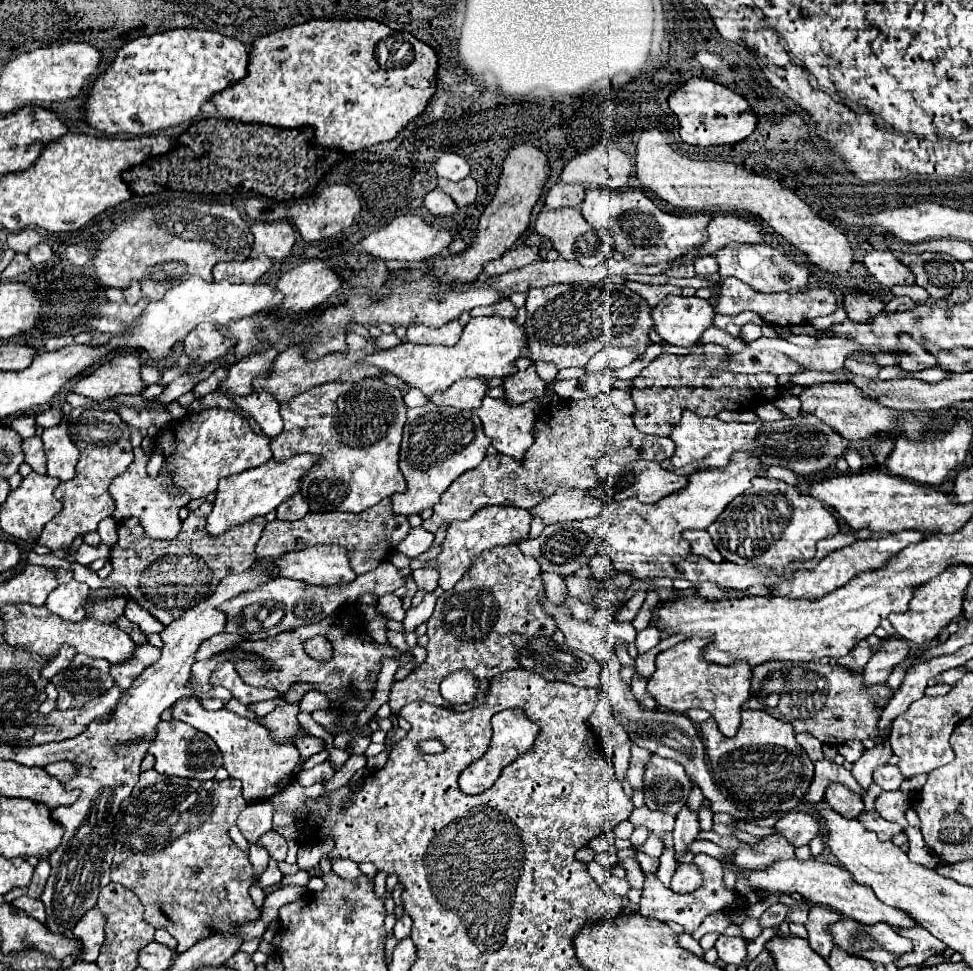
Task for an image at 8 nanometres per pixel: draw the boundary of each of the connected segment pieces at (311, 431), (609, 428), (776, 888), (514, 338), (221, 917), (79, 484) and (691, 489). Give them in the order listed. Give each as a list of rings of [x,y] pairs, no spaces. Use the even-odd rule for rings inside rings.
[[[365,378],[361,382],[327,382],[321,386],[313,386],[307,392],[293,396],[291,400],[281,404],[281,418],[285,422],[283,430],[277,438],[271,440],[271,450],[275,460],[291,458],[295,454],[315,454],[321,456],[319,464],[309,472],[303,480],[301,494],[305,496],[311,512],[331,512],[343,510],[359,514],[383,498],[393,494],[401,494],[407,490],[405,478],[399,472],[399,442],[405,426],[407,406],[403,404],[403,396],[399,388],[387,386],[379,378]]]
[[[627,390],[614,391],[613,393],[607,394],[599,394],[599,396],[595,396],[595,398],[585,398],[585,400],[577,400],[577,402],[561,402],[561,406],[559,408],[545,408],[543,410],[543,414],[537,418],[537,438],[535,438],[535,442],[533,442],[533,446],[529,448],[529,452],[527,452],[527,456],[525,456],[525,460],[521,460],[521,462],[517,462],[517,460],[513,460],[513,458],[509,458],[509,456],[503,456],[503,454],[495,454],[495,456],[487,456],[477,468],[473,468],[473,470],[467,470],[467,472],[463,472],[447,490],[445,490],[445,494],[441,496],[441,502],[433,508],[435,512],[433,512],[433,516],[429,518],[429,520],[423,520],[423,526],[425,526],[425,530],[429,530],[429,532],[435,532],[439,526],[443,526],[443,524],[447,524],[447,522],[453,522],[453,520],[469,520],[477,510],[481,510],[481,508],[485,508],[485,506],[493,506],[493,504],[497,504],[497,506],[517,506],[517,508],[525,508],[525,510],[531,510],[533,506],[537,506],[541,500],[543,500],[543,496],[551,496],[555,490],[559,490],[559,488],[581,488],[581,490],[589,490],[589,488],[593,488],[595,484],[597,484],[597,476],[595,476],[595,472],[593,472],[593,460],[595,458],[599,458],[599,456],[609,456],[613,462],[619,462],[619,464],[625,464],[625,462],[631,462],[631,460],[637,460],[637,458],[645,458],[645,460],[653,460],[653,462],[663,462],[665,458],[671,458],[673,456],[673,452],[675,452],[675,444],[669,440],[669,438],[657,438],[657,436],[645,436],[645,434],[641,434],[641,432],[637,432],[637,428],[633,426],[633,418],[631,416],[627,416],[627,414],[634,414],[635,405],[630,405],[629,403],[622,404],[623,412],[621,410],[617,410],[615,406],[611,403],[620,403],[620,402],[612,402],[619,401],[623,399],[619,399],[624,397],[624,395],[629,395]]]
[[[779,860],[769,864],[765,870],[757,870],[745,876],[749,880],[749,886],[753,890],[759,892],[769,892],[769,894],[801,894],[803,900],[811,902],[811,904],[823,904],[829,906],[837,912],[841,912],[847,918],[853,918],[861,924],[877,924],[877,922],[885,922],[889,926],[897,926],[897,928],[913,928],[917,924],[913,924],[911,916],[905,916],[905,912],[897,910],[897,908],[889,908],[887,904],[879,902],[875,892],[871,888],[865,888],[857,882],[853,882],[853,876],[849,876],[849,872],[845,872],[845,868],[833,866],[833,864],[825,864],[819,860]]]
[[[489,316],[471,318],[465,326],[461,340],[455,346],[417,346],[403,342],[391,350],[381,350],[369,356],[369,364],[399,376],[413,388],[419,388],[425,396],[437,390],[447,390],[461,378],[503,378],[517,372],[517,360],[527,356],[527,336],[523,326],[515,320]]]
[[[157,770],[141,772],[131,796],[119,806],[113,828],[115,856],[111,864],[111,882],[119,882],[139,896],[144,906],[145,922],[153,928],[167,930],[179,942],[179,954],[209,936],[213,928],[231,928],[231,922],[247,922],[259,916],[249,896],[253,866],[247,852],[239,850],[239,846],[227,834],[245,806],[247,802],[241,796],[239,780],[227,778],[223,782],[197,782],[161,776]]]
[[[89,408],[79,418],[69,420],[69,434],[75,446],[79,448],[79,462],[75,468],[75,478],[59,484],[55,488],[55,498],[63,504],[63,510],[45,526],[45,532],[39,536],[37,544],[57,550],[69,550],[77,536],[85,536],[87,532],[95,532],[97,524],[103,518],[113,516],[115,500],[109,494],[109,484],[113,478],[123,474],[127,466],[133,462],[133,446],[131,432],[127,424],[113,410]]]
[[[735,452],[733,460],[725,468],[703,468],[689,476],[689,484],[661,498],[655,504],[643,504],[637,498],[627,498],[621,502],[609,504],[609,510],[603,514],[603,522],[597,528],[601,538],[599,554],[613,556],[617,552],[637,552],[645,556],[653,554],[669,554],[689,558],[691,548],[689,542],[683,540],[681,532],[689,528],[707,528],[717,516],[725,510],[725,506],[751,488],[751,478],[767,476],[767,466],[749,452]]]

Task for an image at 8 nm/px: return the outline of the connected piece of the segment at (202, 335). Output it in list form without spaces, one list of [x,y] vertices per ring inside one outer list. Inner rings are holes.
[[[199,324],[185,338],[185,356],[195,362],[209,364],[221,356],[225,356],[235,344],[237,338],[225,338],[213,324]]]

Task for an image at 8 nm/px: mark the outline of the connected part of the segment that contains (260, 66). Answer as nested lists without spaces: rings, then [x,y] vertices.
[[[309,20],[259,36],[249,50],[247,76],[211,96],[223,118],[277,128],[311,128],[313,144],[339,152],[357,152],[393,140],[405,124],[423,112],[435,88],[437,56],[409,32],[393,32],[375,20]]]

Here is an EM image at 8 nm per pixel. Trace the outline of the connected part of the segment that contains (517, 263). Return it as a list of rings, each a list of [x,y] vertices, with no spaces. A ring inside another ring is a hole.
[[[533,246],[509,248],[501,258],[487,262],[483,270],[489,276],[499,276],[499,274],[505,274],[505,272],[511,272],[511,270],[519,270],[519,268],[535,262],[537,258],[539,258],[539,248],[533,248]]]

